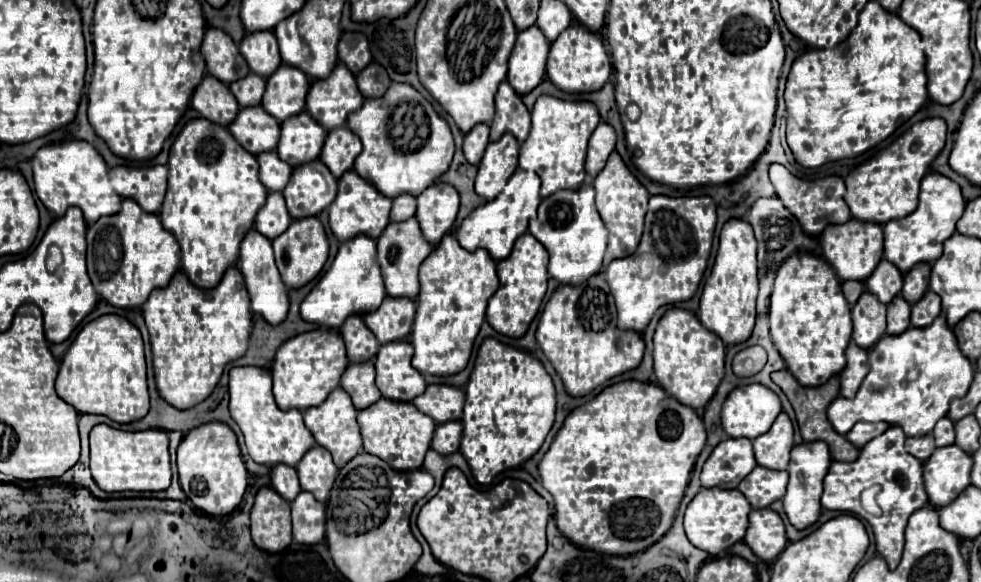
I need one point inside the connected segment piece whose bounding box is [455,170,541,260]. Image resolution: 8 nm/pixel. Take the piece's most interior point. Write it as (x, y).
(495, 226)

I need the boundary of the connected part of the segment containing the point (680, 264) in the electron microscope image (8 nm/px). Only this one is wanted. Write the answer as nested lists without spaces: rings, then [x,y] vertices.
[[[651,196],[649,212],[645,216],[645,232],[633,256],[613,260],[605,278],[613,292],[619,328],[643,332],[657,308],[693,298],[707,268],[711,242],[715,232],[715,202],[709,196],[671,198]]]

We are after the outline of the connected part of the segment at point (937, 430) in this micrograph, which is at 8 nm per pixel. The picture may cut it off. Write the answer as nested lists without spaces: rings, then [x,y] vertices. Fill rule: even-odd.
[[[941,418],[933,428],[933,436],[935,436],[937,446],[951,446],[955,442],[953,422],[949,418]]]

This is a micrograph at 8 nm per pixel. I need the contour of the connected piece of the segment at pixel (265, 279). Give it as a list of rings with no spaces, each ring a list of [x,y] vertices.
[[[249,230],[247,236],[241,242],[241,256],[239,256],[239,270],[245,278],[245,286],[249,290],[251,298],[251,308],[253,312],[261,314],[269,324],[279,324],[285,320],[287,310],[289,310],[289,300],[287,300],[287,286],[283,284],[279,270],[275,266],[273,258],[273,248],[271,240],[261,236],[257,230]]]

